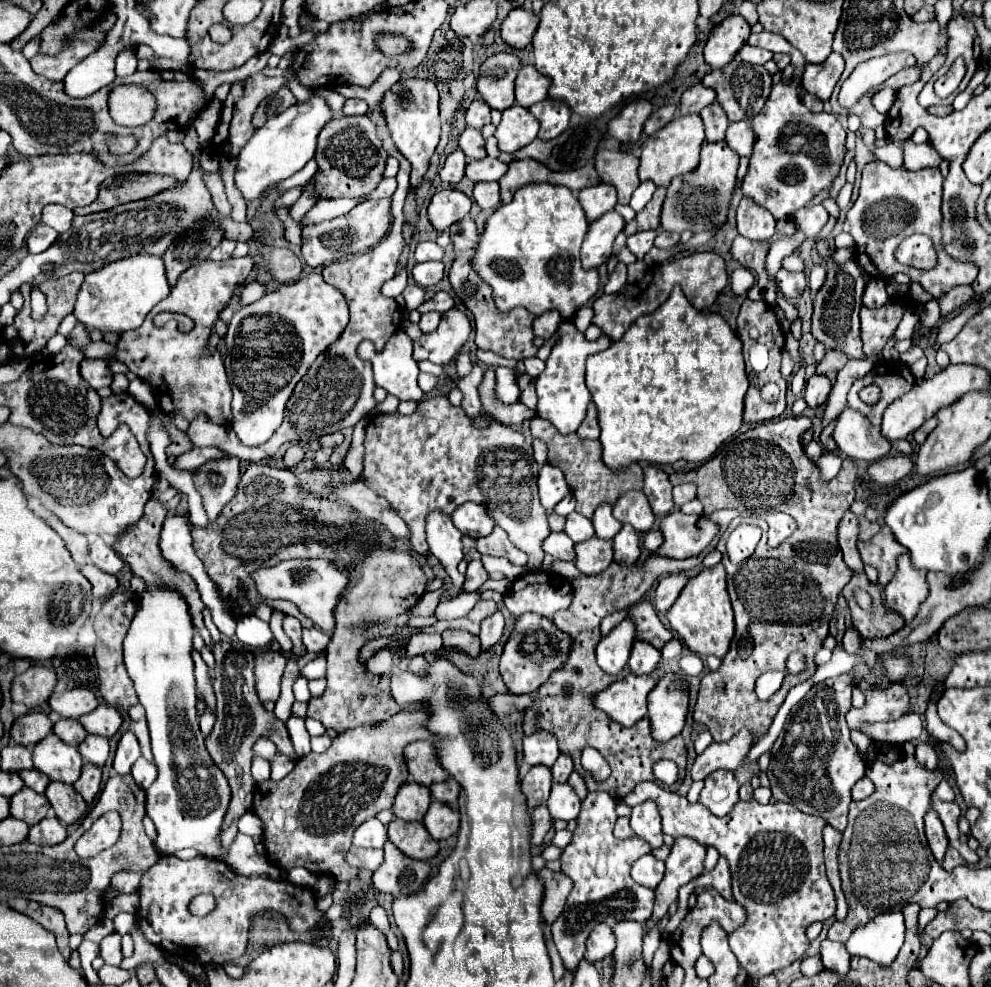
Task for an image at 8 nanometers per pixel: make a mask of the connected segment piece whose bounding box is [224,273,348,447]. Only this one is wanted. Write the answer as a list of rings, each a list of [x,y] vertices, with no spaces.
[[[318,273],[282,285],[256,303],[238,309],[228,325],[224,367],[232,387],[232,429],[246,447],[258,447],[278,429],[294,385],[312,361],[348,325],[348,305]]]

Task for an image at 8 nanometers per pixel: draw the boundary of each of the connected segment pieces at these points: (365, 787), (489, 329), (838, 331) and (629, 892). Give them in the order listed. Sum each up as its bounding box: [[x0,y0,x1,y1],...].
[[252,711,430,881],[448,217,536,361],[812,241,866,359],[552,791,654,971]]

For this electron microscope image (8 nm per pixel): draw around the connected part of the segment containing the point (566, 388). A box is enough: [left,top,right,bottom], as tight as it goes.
[534,319,612,435]

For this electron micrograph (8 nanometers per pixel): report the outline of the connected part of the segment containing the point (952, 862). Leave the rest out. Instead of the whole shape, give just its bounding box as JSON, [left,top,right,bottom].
[942,849,966,869]

